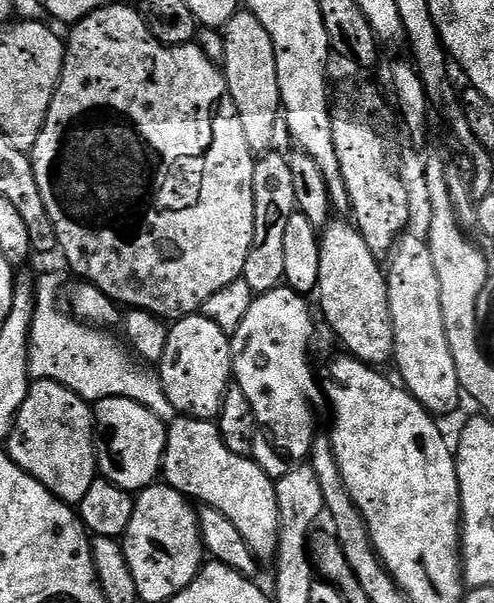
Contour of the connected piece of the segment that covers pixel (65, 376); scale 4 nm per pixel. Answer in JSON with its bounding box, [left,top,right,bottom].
[29,275,178,421]

